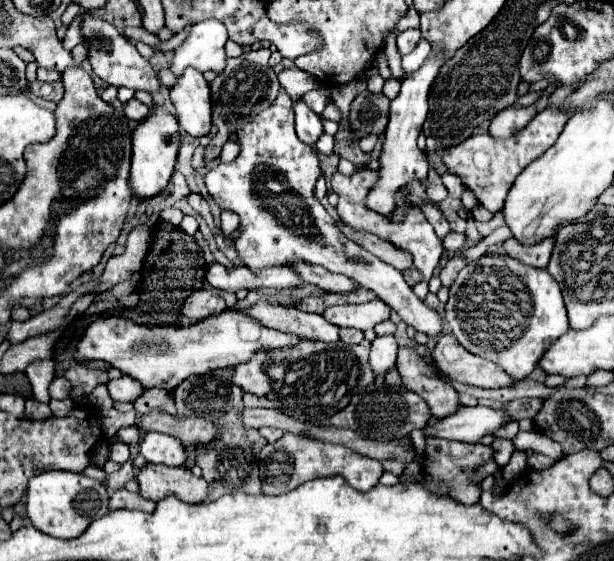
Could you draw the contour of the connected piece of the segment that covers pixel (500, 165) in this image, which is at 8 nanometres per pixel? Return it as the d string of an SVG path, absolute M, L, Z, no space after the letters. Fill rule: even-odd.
M542 110L534 116L534 120L520 132L516 132L512 138L508 140L494 140L490 134L478 134L478 136L470 136L468 140L464 140L462 144L458 144L456 148L448 148L444 152L444 164L448 166L450 172L458 174L464 182L466 188L470 188L474 192L474 196L478 198L478 202L492 214L500 212L504 202L506 202L506 194L512 188L516 176L530 164L534 162L538 156L542 156L560 136L566 120L576 112L574 110Z

